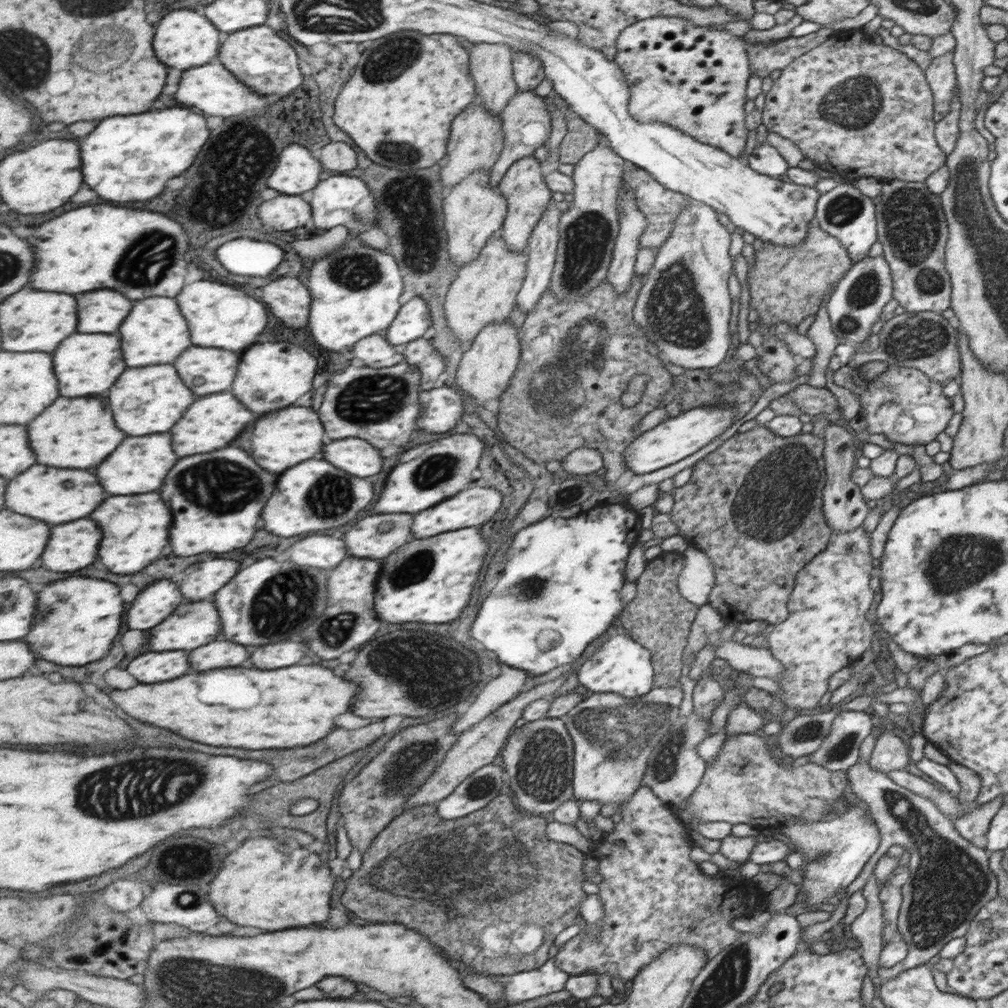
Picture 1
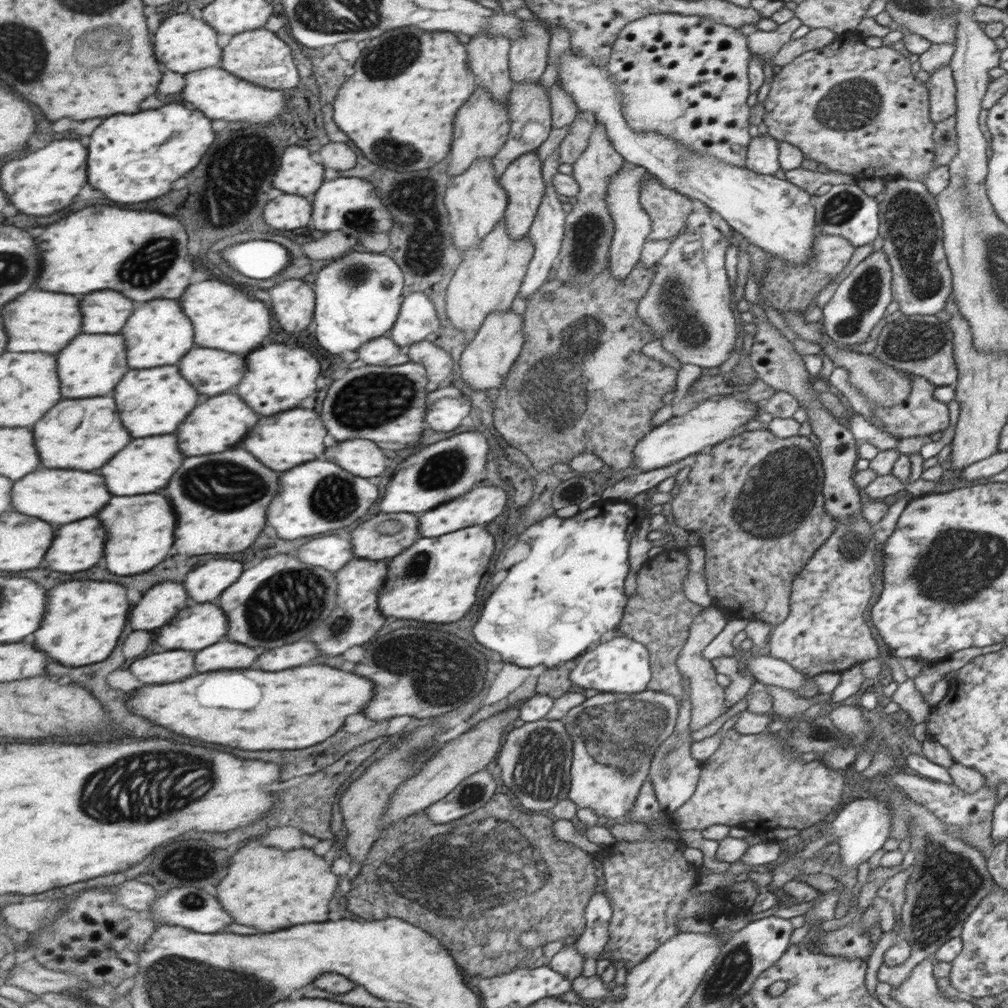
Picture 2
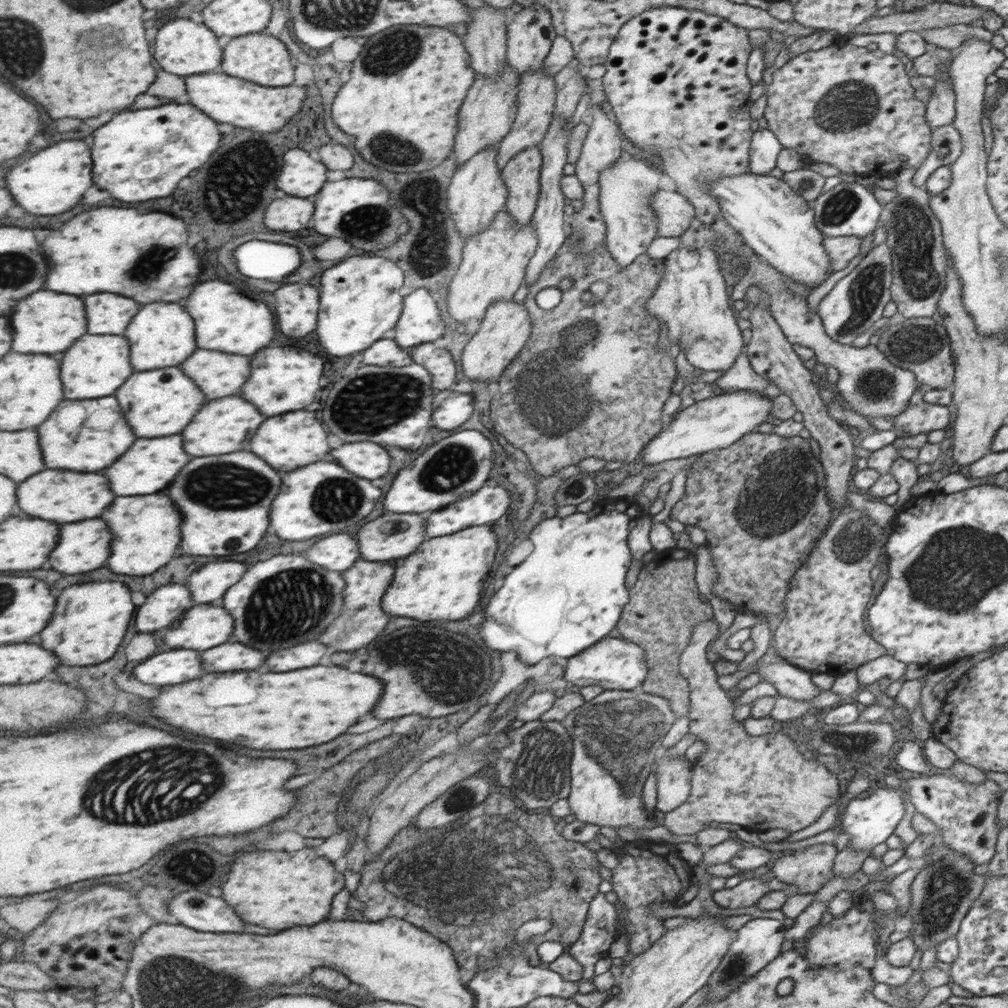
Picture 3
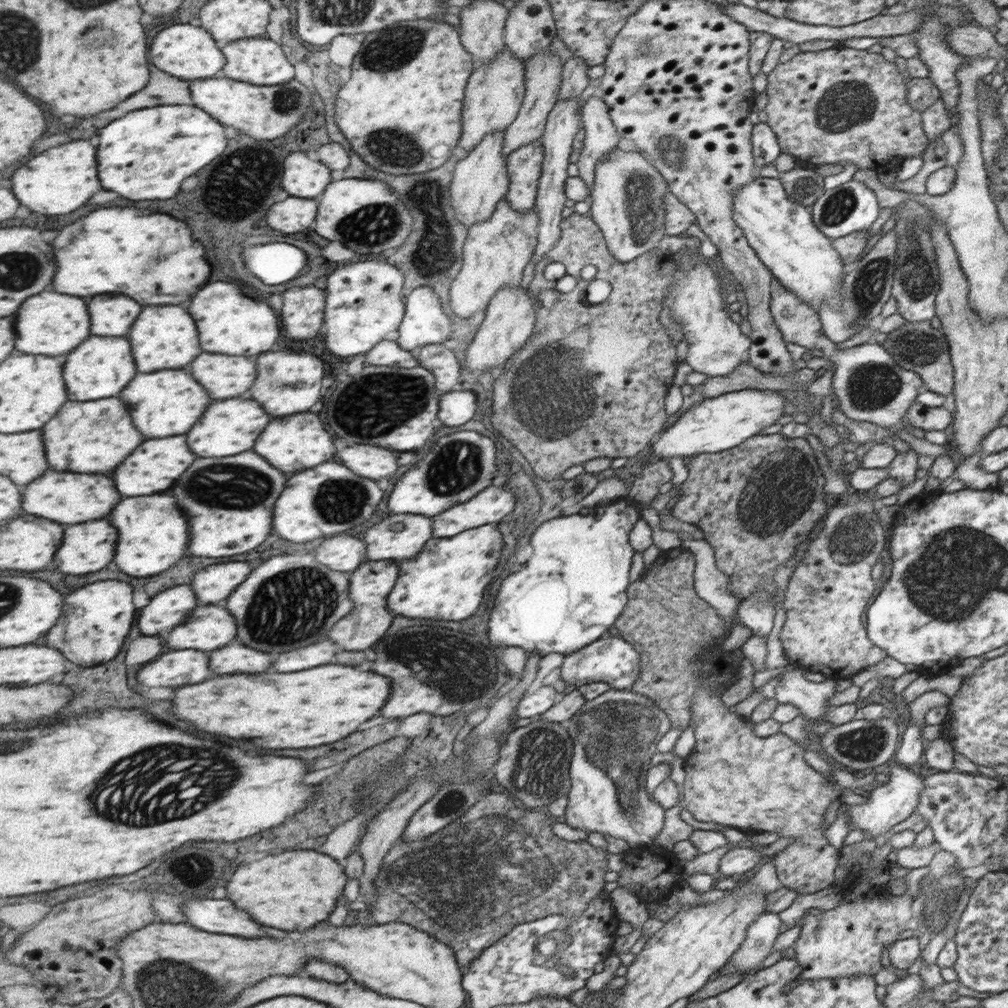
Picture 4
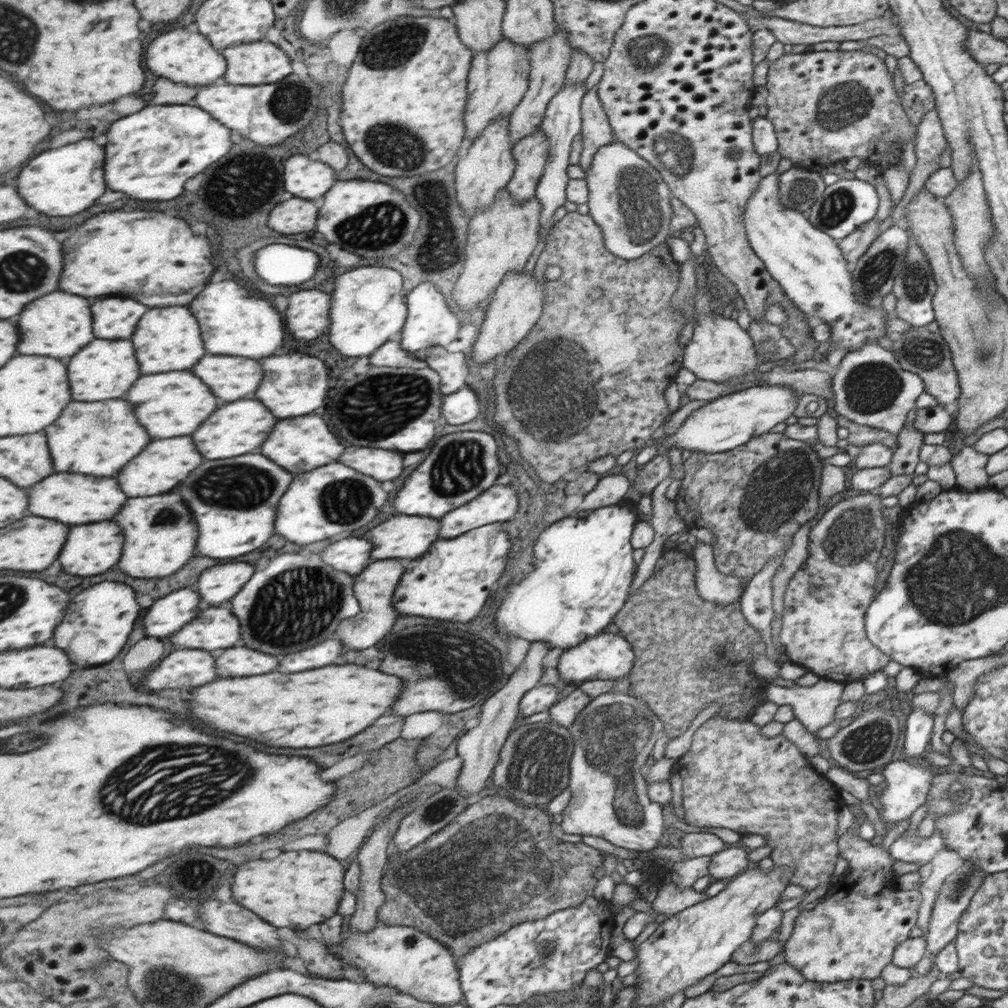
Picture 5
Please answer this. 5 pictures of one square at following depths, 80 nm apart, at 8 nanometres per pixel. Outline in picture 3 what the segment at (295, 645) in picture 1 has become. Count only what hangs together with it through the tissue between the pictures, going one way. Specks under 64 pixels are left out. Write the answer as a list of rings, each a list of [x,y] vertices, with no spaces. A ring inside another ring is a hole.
[[[313,642],[313,644],[303,644],[303,646],[293,646],[289,650],[281,650],[275,652],[265,666],[269,670],[301,670],[301,668],[309,668],[309,666],[317,666],[321,664],[321,656],[327,656],[327,646],[321,642]]]

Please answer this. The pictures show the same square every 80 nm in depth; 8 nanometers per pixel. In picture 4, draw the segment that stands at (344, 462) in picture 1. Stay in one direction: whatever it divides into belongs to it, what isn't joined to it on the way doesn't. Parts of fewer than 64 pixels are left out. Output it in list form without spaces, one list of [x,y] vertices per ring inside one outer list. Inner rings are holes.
[[[349,446],[337,452],[337,458],[351,470],[357,470],[357,474],[374,481],[389,478],[399,470],[397,454],[379,446]]]

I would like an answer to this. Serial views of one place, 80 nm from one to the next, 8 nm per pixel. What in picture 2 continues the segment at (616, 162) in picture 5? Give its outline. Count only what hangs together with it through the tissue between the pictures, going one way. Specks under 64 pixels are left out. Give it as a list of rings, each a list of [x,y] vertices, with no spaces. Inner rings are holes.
[[[642,166],[622,168],[609,183],[609,210],[615,221],[615,234],[610,248],[610,264],[613,265],[613,274],[617,278],[625,280],[640,260],[643,245],[647,243],[647,237],[652,232],[652,221],[649,214],[640,204],[640,192],[642,180],[655,180]]]

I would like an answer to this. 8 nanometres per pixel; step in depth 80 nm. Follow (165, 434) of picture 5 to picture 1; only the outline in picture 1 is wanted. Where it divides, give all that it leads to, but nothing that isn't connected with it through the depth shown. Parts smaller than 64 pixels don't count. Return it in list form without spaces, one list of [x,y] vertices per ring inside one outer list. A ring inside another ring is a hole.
[[[173,364],[127,368],[125,374],[117,380],[117,386],[113,386],[109,398],[117,418],[117,426],[121,426],[121,430],[125,430],[129,436],[169,432],[195,402],[193,390],[185,386]]]

